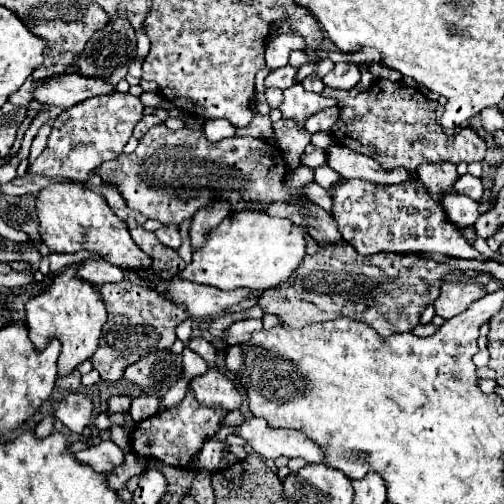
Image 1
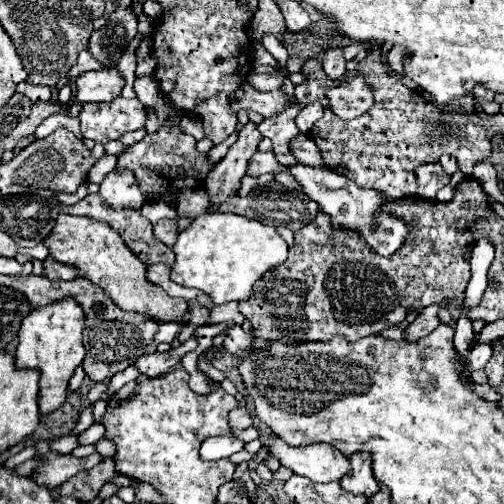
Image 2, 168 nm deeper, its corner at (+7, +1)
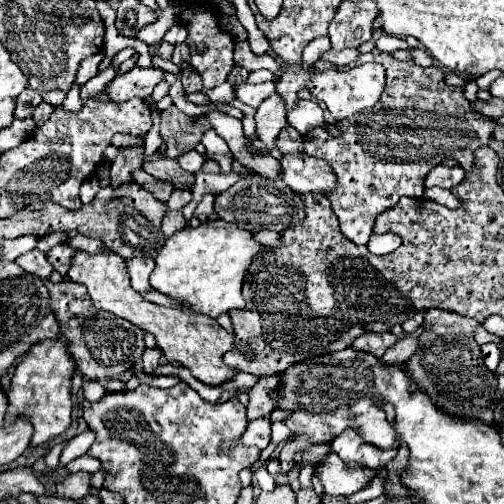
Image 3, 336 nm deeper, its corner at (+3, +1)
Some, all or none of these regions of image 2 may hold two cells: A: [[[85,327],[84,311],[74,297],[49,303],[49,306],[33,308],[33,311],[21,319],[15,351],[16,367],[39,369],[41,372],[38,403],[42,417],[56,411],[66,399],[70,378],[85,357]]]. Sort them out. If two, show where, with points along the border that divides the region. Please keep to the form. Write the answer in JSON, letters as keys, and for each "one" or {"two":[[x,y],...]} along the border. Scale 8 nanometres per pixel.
{"A":"one"}

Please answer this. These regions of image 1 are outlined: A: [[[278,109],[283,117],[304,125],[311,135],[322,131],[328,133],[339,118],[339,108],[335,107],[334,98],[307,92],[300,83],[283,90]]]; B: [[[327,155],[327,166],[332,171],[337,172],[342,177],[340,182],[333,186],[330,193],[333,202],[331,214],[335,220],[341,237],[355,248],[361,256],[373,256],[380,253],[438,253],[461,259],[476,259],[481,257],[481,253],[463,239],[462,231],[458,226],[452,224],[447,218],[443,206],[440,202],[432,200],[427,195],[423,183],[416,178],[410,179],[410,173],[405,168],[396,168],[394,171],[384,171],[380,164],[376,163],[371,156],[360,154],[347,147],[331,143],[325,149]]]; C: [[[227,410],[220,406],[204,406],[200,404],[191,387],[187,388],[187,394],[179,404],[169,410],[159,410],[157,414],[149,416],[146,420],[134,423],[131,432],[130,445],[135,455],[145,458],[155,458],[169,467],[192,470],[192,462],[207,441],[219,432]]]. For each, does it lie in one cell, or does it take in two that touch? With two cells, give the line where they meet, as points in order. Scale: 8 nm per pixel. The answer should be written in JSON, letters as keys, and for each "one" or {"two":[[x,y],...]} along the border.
{"A":{"two":[[334,107],[328,106],[314,111],[306,118],[304,124]]},"B":{"two":[[342,179],[359,178],[387,184],[409,179]]},"C":"one"}

